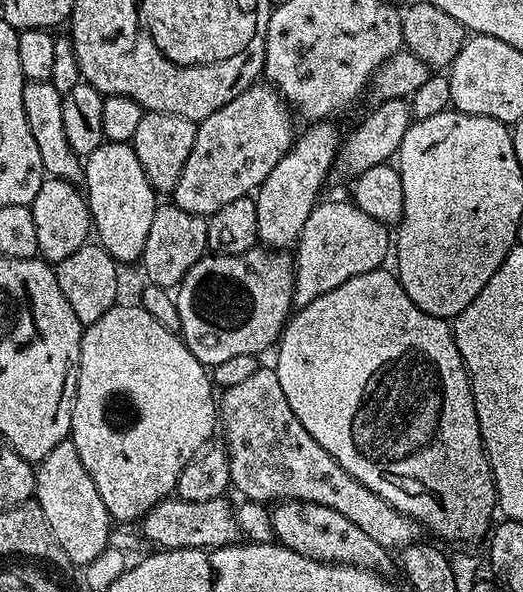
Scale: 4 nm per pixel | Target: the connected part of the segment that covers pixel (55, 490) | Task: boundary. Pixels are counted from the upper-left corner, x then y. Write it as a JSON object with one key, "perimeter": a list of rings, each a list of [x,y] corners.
{"perimeter":[[[69,438],[52,446],[52,451],[42,460],[37,461],[33,499],[40,506],[40,510],[44,510],[44,522],[48,522],[48,530],[67,561],[70,559],[72,563],[79,566],[88,565],[92,562],[92,558],[96,558],[96,554],[103,552],[111,543],[112,521],[104,506],[104,498],[100,498],[100,490],[96,490],[96,482],[88,478],[88,470],[84,470],[84,462],[80,462],[80,453]]]}

